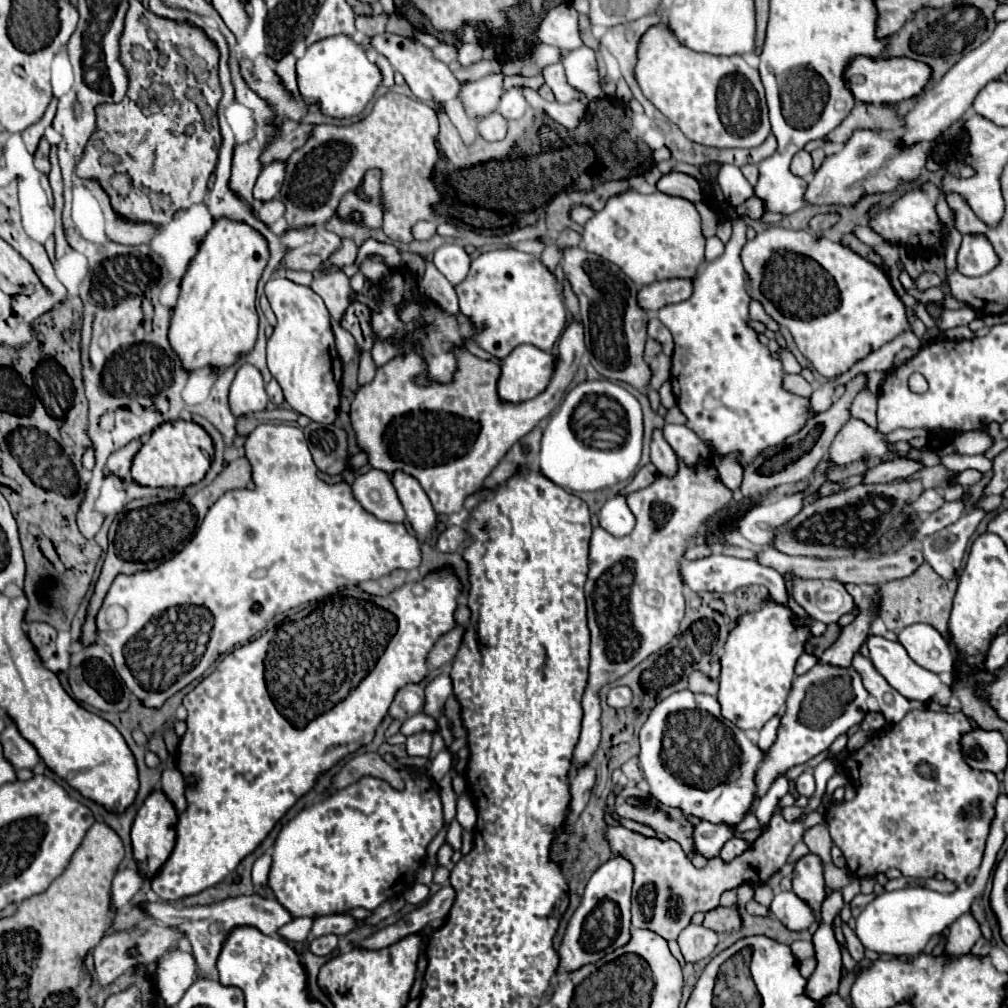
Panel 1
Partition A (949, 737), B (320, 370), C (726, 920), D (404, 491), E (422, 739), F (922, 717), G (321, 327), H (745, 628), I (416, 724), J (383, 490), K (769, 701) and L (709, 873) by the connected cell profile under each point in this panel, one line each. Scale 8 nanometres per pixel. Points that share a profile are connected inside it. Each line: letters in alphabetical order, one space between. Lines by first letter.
A F
B G
C
D
E
H K
I
J
L

